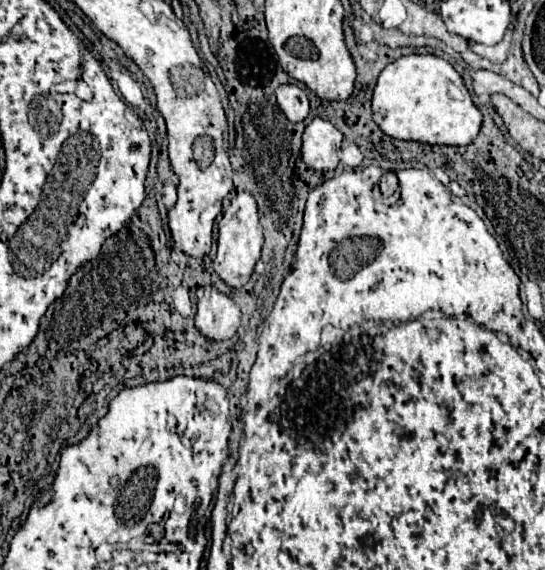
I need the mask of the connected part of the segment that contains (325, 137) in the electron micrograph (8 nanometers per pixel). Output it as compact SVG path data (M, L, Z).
M314 118L302 136L302 158L314 170L334 170L338 166L338 150L342 132L324 118Z

